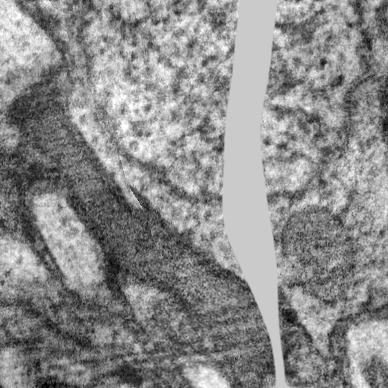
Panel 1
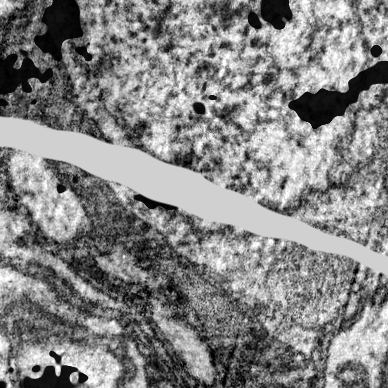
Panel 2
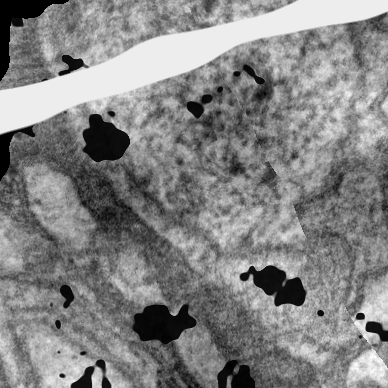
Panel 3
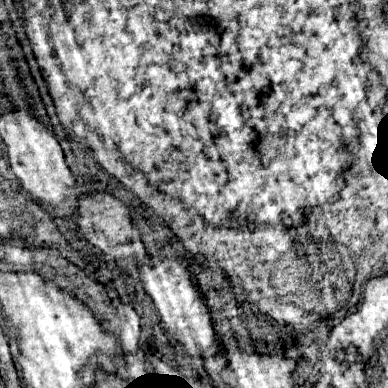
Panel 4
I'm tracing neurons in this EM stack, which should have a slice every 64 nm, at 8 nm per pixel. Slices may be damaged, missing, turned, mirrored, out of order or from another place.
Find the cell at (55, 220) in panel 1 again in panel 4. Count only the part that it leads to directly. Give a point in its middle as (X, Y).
(37, 158)

